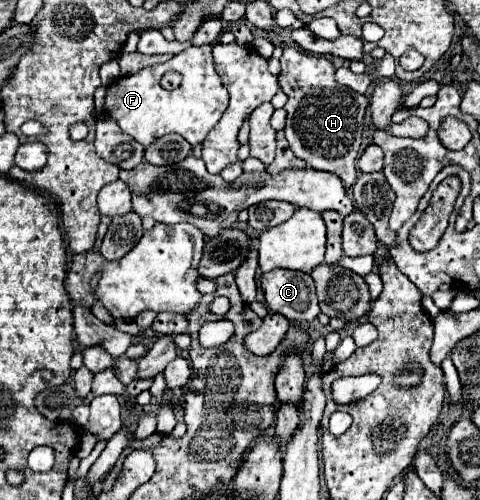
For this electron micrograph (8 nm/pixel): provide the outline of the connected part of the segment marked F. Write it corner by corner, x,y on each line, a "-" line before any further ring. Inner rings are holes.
190,46
164,64
154,64
132,76
116,80
108,88
104,112
112,116
118,122
118,126
142,146
150,146
156,138
170,132
184,136
192,146
196,146
216,126
226,106
228,106
228,90
224,88
220,76
214,70
212,46
202,48
-
168,70
176,70
182,74
182,84
170,92
162,90
160,86
160,78

